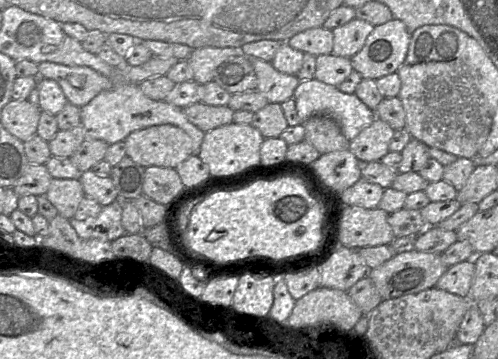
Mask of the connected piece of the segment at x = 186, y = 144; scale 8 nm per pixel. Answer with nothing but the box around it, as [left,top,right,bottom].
[124,125,192,168]

